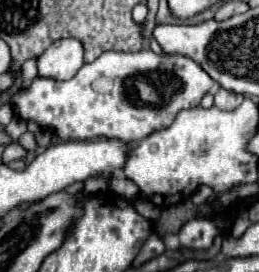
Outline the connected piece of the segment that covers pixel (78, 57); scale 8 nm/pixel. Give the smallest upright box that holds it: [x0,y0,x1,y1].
[39,38,83,80]

